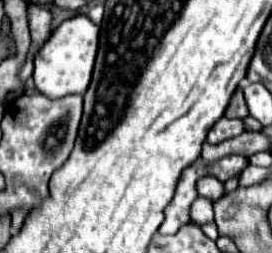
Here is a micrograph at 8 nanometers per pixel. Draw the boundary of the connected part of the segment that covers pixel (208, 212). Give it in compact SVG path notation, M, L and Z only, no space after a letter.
M198 197L190 207L190 221L196 227L202 227L206 223L214 221L214 201L206 197Z

